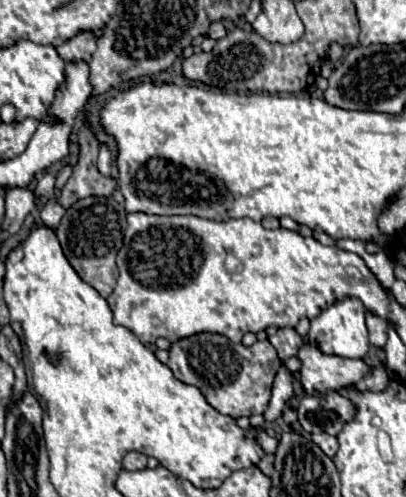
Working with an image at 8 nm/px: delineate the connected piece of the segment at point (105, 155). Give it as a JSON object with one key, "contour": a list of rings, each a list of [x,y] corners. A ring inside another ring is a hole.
{"contour":[[[104,144],[104,146],[100,148],[100,156],[98,156],[98,170],[100,170],[104,176],[110,174],[110,160],[112,160],[112,152],[110,152],[110,148]]]}

